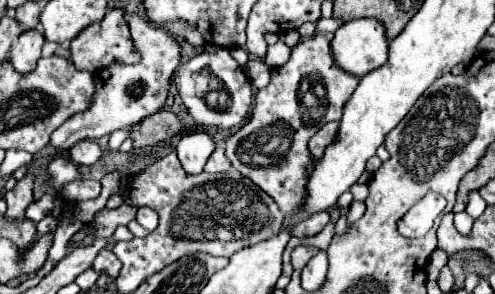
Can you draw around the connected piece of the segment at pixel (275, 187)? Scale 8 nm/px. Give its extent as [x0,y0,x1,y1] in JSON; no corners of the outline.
[227,33,359,218]

